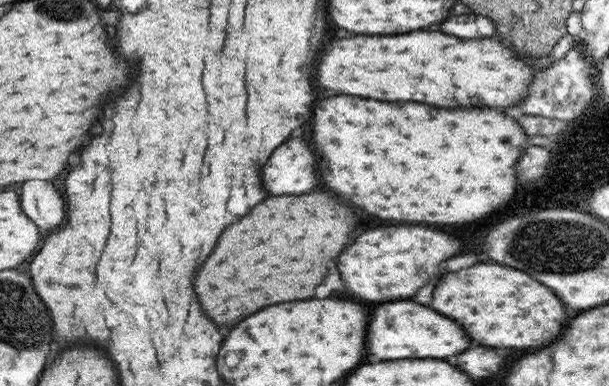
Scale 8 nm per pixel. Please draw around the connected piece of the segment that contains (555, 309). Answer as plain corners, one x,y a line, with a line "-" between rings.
487,262
443,276
433,292
431,306
433,310
441,310
441,314
449,314
455,322
461,322
461,326
471,326
465,330
469,330
469,336
481,346
545,346
559,338
567,322
565,306
551,288
521,270

